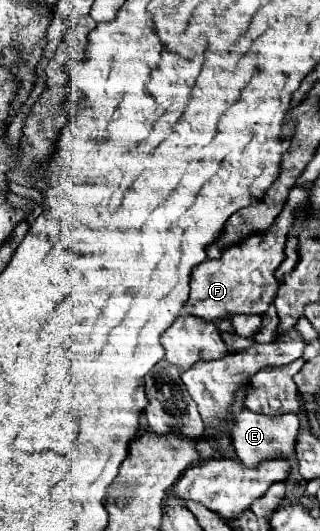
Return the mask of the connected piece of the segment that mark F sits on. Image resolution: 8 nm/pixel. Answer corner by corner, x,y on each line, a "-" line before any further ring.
288,199
288,205
285,204
282,212
269,229
266,237
264,235
248,235
244,239
240,239
238,243
232,243
228,247
224,247
222,251
222,257
218,261
202,261
198,267
194,267
192,271
192,281
190,281
190,299
186,303
186,313
192,313
192,315
198,315
206,321
216,321
216,319
222,319
226,317
226,313
256,313
256,315
262,315
268,305
276,299
276,293
278,293
278,279
276,279
276,269
280,267
280,263
284,261
284,249
277,248
264,248
265,243
271,242
271,239
276,238
282,240
288,235
288,229
292,222
291,216
296,215
296,211
300,211
304,207
304,203
290,203

